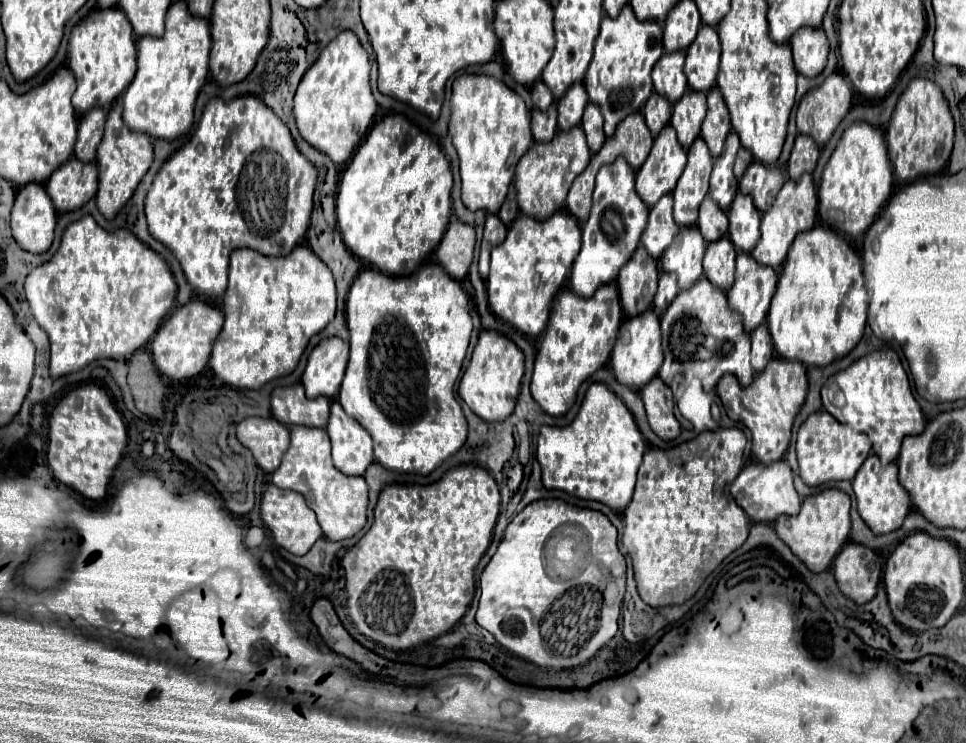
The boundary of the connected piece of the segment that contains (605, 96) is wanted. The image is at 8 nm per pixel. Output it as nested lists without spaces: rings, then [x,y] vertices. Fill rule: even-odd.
[[[625,5],[625,9],[621,9],[615,19],[603,17],[599,35],[595,39],[595,53],[585,73],[583,85],[587,89],[589,101],[601,107],[605,119],[603,129],[607,137],[613,137],[617,123],[621,123],[625,115],[639,111],[653,93],[651,69],[661,55],[661,23],[639,21],[631,5]]]

